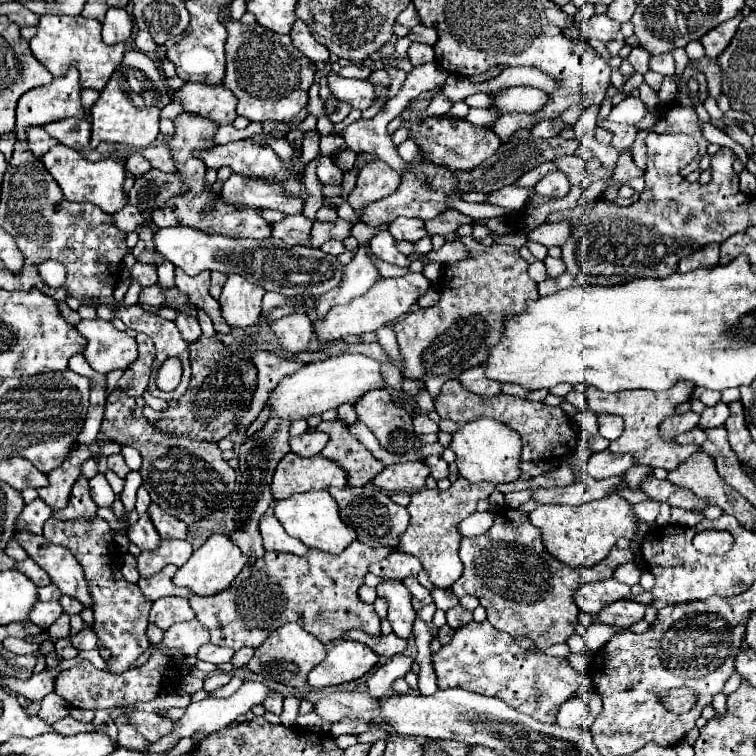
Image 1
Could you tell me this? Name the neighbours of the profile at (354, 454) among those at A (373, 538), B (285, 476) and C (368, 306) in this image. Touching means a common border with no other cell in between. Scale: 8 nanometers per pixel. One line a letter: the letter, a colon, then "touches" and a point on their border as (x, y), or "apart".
A: touches (357, 486)
B: touches (340, 464)
C: apart

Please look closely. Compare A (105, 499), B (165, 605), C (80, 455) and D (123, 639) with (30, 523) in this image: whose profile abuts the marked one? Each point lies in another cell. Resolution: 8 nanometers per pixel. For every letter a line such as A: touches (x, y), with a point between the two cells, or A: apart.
A: apart
B: apart
C: touches (46, 503)
D: touches (44, 523)

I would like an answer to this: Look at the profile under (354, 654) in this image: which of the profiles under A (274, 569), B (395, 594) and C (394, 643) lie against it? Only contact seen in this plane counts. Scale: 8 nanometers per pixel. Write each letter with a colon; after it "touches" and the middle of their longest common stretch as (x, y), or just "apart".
A: touches (335, 642)
B: apart
C: touches (364, 644)

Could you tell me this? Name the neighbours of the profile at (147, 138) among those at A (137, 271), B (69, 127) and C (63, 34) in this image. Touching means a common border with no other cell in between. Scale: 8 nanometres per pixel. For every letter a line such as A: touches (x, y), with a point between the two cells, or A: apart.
A: apart
B: touches (102, 142)
C: touches (113, 72)

